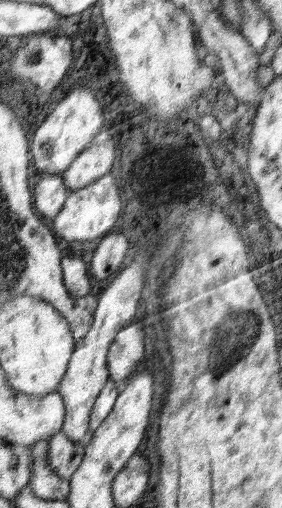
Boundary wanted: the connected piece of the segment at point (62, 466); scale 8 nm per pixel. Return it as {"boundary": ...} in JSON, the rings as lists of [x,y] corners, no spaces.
{"boundary":[[[62,431],[50,438],[50,464],[55,473],[64,479],[70,479],[81,465],[88,442],[71,440]]]}

